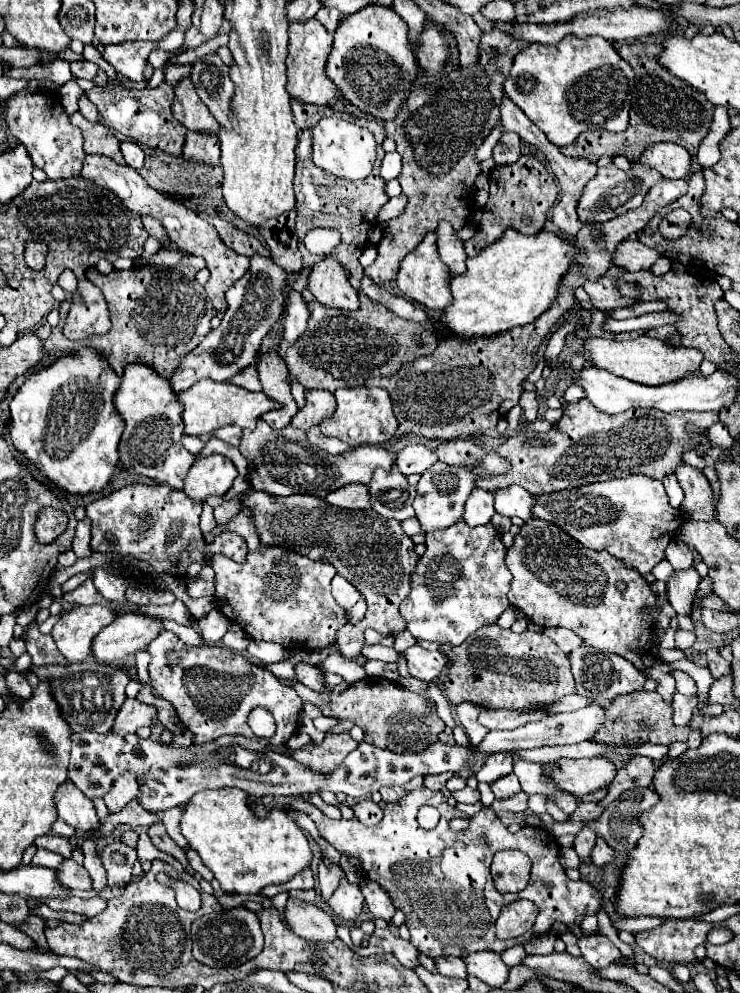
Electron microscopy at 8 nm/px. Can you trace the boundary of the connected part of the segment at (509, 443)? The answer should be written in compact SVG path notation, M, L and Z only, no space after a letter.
M585 398L577 400L573 404L563 404L563 408L565 408L563 418L543 436L543 438L551 438L553 446L527 448L525 436L533 436L533 434L529 434L529 432L525 434L525 430L519 430L517 434L509 436L497 448L497 452L501 456L507 456L507 460L511 460L511 464L513 464L511 472L507 472L507 476L501 476L501 478L495 476L491 480L483 480L483 482L479 482L479 488L495 492L499 488L519 484L525 490L529 490L533 496L541 496L541 494L551 494L551 492L559 492L565 488L585 486L591 482L623 478L629 474L645 474L655 480L661 480L663 476L671 474L675 470L675 466L681 464L681 454L685 450L691 450L691 438L685 432L685 424L693 422L697 428L711 428L711 424L719 418L717 412L671 412L671 414L665 414L659 410L645 410L645 408L631 408L623 414L607 416L607 414L595 410Z

